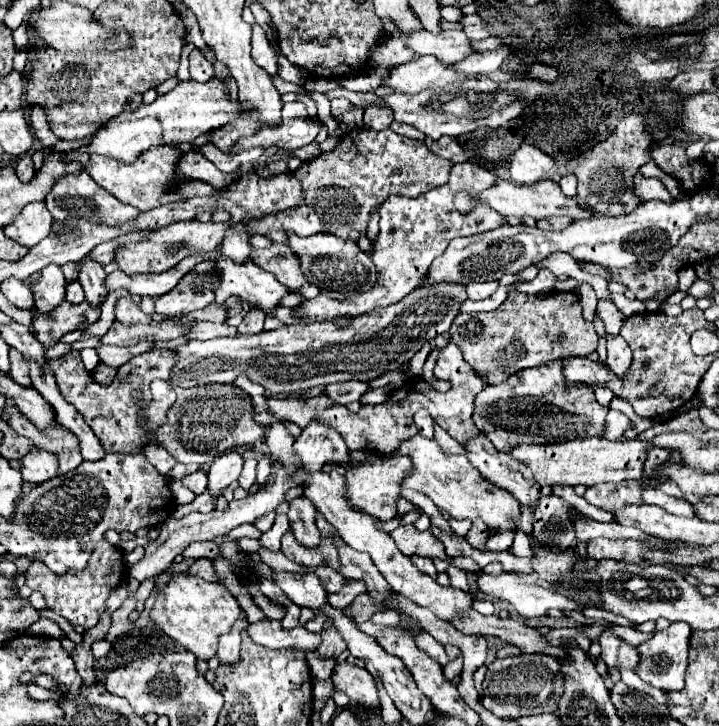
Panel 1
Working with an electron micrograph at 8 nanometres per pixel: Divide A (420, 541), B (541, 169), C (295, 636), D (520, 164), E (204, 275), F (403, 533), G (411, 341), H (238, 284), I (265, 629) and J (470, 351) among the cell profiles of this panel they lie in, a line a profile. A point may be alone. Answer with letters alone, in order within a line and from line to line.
A F
B D
C I
E
G
H
J

